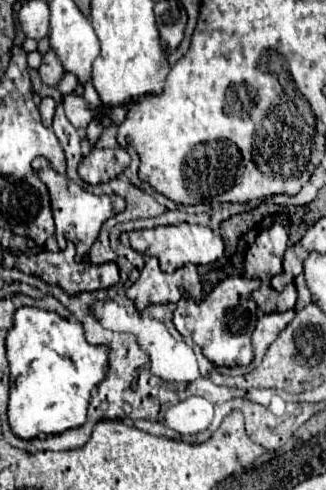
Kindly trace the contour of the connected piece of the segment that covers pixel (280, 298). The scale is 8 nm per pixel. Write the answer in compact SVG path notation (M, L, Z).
M290 283L286 285L282 291L276 291L276 297L274 297L274 303L276 303L277 312L285 312L295 307L298 298L296 287Z

